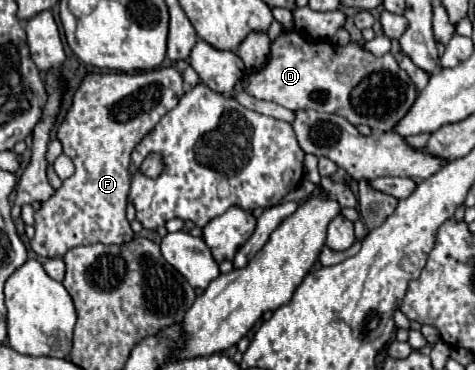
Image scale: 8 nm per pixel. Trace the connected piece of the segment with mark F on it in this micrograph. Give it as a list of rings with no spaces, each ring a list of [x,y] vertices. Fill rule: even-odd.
[[[158,68],[158,70],[148,70],[148,72],[138,72],[138,74],[118,74],[118,72],[112,72],[112,74],[88,74],[80,88],[76,90],[74,94],[74,100],[72,100],[72,106],[66,114],[66,120],[60,124],[58,128],[58,140],[62,142],[64,146],[64,154],[72,158],[74,162],[74,174],[66,180],[62,180],[62,186],[46,200],[40,204],[40,210],[34,214],[34,228],[36,228],[36,234],[34,238],[30,240],[30,246],[32,250],[42,256],[42,258],[62,258],[70,248],[76,248],[76,246],[86,246],[86,244],[126,244],[134,238],[134,232],[130,228],[130,222],[126,220],[126,202],[128,202],[128,192],[130,192],[130,154],[134,150],[134,146],[158,124],[158,120],[168,112],[172,110],[176,104],[178,104],[178,98],[184,94],[184,86],[182,86],[182,74],[178,74],[174,68]]]

